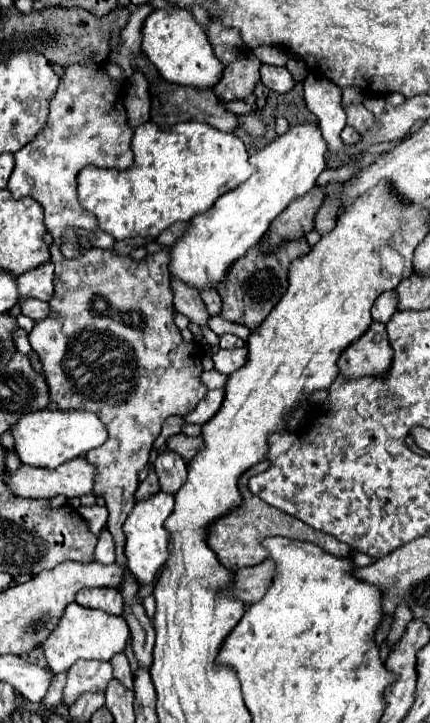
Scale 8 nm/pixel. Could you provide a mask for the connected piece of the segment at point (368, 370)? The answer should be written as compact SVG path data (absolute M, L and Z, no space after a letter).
M372 323L366 333L348 345L340 359L338 369L346 377L362 377L362 375L380 375L386 373L392 359L392 347L386 337L386 329L382 323Z

